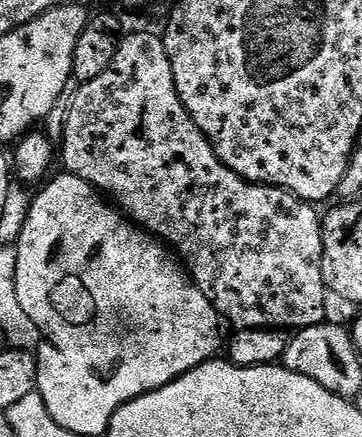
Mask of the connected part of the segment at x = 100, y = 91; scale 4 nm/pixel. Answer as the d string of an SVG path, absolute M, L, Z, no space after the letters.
M137 32L126 35L125 39L121 41L119 46L119 54L115 54L115 59L111 61L111 66L107 66L107 70L103 70L103 74L99 74L99 78L91 78L91 82L81 85L78 92L72 93L73 101L71 102L71 110L65 119L65 135L59 144L59 160L65 163L64 171L70 176L78 176L83 178L87 183L93 185L98 192L108 194L111 197L112 203L124 215L128 216L134 224L145 229L146 232L157 237L158 240L164 242L170 249L176 250L179 253L180 259L183 261L184 267L187 269L190 276L193 278L193 283L199 286L199 290L203 290L203 294L211 302L211 306L217 311L218 316L226 325L234 324L234 329L240 330L243 328L272 328L274 330L300 330L309 328L313 324L322 323L323 316L321 311L325 308L325 296L327 297L327 289L325 286L325 279L323 278L323 238L321 237L321 226L323 223L322 217L317 216L317 212L312 203L300 200L294 192L288 192L286 188L270 188L268 184L252 184L250 180L244 180L239 174L235 174L230 168L224 164L215 154L215 150L210 146L209 139L201 133L199 126L195 126L195 122L191 118L191 114L187 114L187 110L183 106L183 102L177 93L175 86L175 74L171 70L171 58L167 58L167 50L165 49L165 41L160 35L152 36L149 32Z

